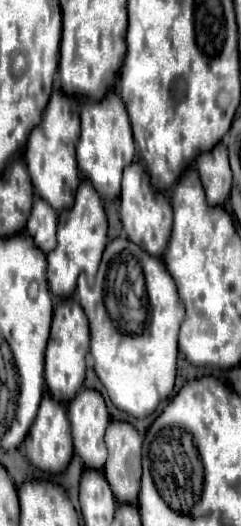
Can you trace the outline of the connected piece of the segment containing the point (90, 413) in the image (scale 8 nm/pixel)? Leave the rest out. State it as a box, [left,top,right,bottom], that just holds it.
[67,388,109,470]

